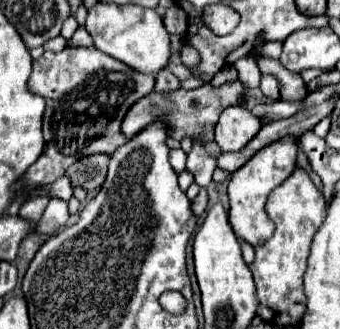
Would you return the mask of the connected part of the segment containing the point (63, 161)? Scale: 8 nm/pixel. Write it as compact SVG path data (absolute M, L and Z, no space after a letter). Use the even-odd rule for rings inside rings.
M65 47L59 53L45 51L33 61L33 73L27 85L31 93L41 95L47 101L47 107L43 115L45 149L31 169L27 169L23 191L29 185L57 181L83 157L95 153L111 155L119 145L125 145L129 139L121 131L123 117L135 101L153 91L155 77L137 73L95 47Z

